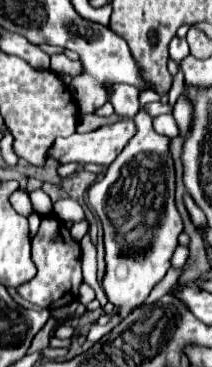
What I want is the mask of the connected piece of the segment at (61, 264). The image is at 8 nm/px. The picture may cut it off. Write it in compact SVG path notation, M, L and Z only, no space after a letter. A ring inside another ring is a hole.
M43 216L41 226L35 240L35 266L37 266L37 276L19 286L17 292L37 304L39 308L47 308L47 310L57 310L61 306L67 306L71 302L77 300L79 296L79 286L83 282L83 274L81 274L81 246L79 242L75 242L69 234L69 230L63 226L63 222L55 216Z

